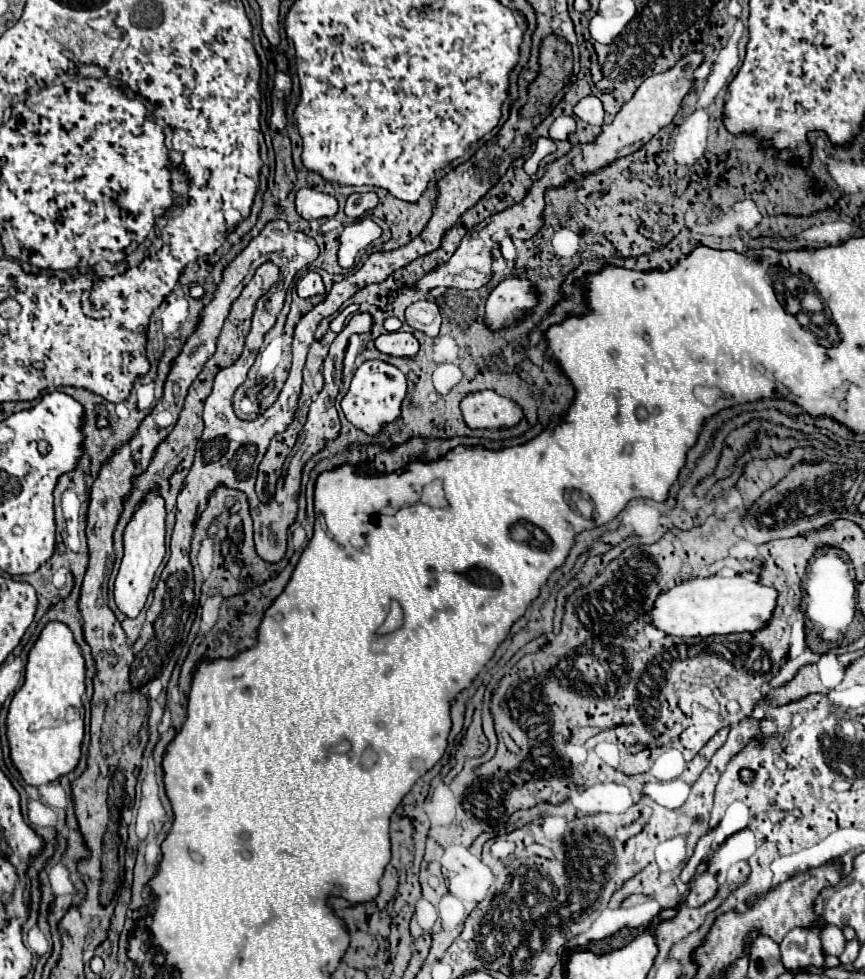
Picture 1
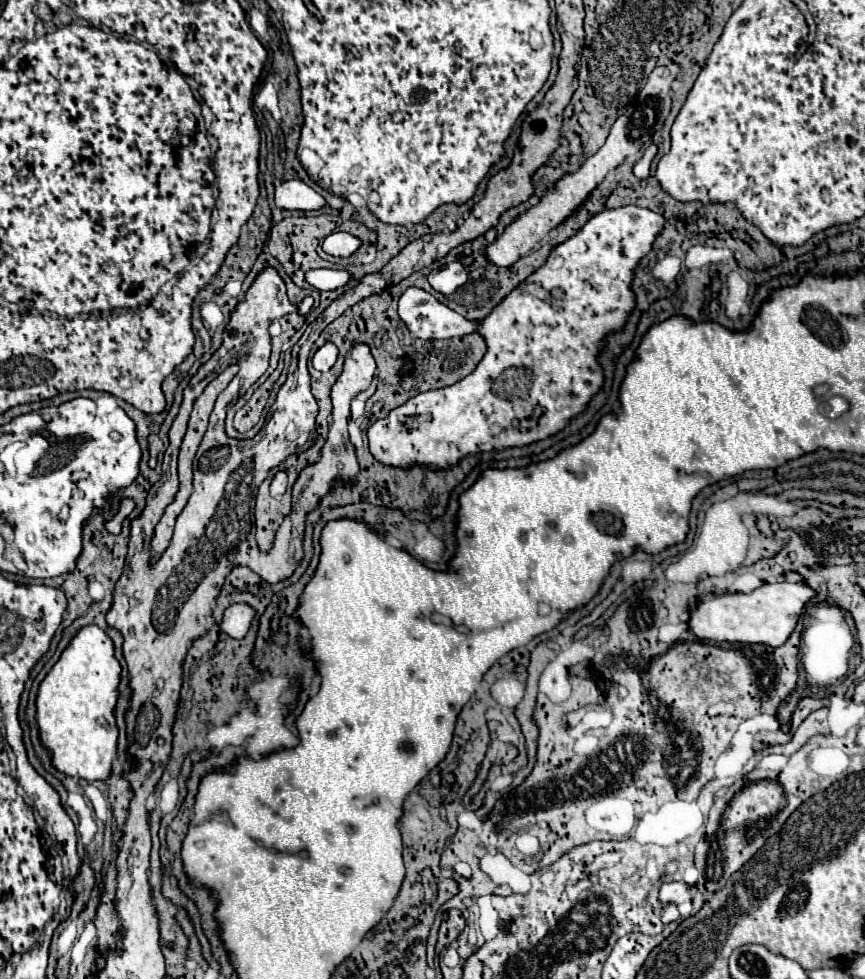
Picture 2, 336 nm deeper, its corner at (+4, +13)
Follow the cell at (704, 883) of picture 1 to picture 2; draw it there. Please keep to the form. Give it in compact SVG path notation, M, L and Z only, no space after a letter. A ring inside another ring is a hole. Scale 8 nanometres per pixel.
M669 881L663 883L659 889L659 899L661 903L683 903L687 899L691 899L691 885L681 883L681 881Z

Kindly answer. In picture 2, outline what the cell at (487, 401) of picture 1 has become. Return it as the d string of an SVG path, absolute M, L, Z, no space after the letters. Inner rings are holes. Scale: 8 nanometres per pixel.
M637 205L605 209L593 215L573 237L557 245L547 257L547 261L527 281L523 281L509 295L505 295L503 301L495 305L493 311L481 321L465 319L463 315L451 311L447 305L439 303L433 295L427 295L427 291L419 287L409 287L399 299L399 317L415 337L443 339L443 337L479 333L487 343L487 353L479 361L475 371L469 373L465 379L457 381L451 387L419 393L417 397L409 399L405 405L393 409L385 419L375 421L367 431L369 449L373 457L393 467L409 467L413 463L421 463L437 469L437 467L455 465L467 453L527 445L563 429L571 417L583 411L583 407L567 407L567 403L575 403L571 399L579 395L591 395L591 393L595 395L603 385L603 373L601 367L597 365L597 353L601 351L601 341L609 331L621 329L627 315L631 313L635 305L633 291L629 289L633 279L633 269L637 261L649 253L655 235L663 227L663 221L665 219L659 213L653 213ZM577 367L587 367L585 371L587 385L583 383L579 385L577 373L583 373L583 369ZM507 369L525 369L531 375L529 389L525 391L523 397L521 395L501 397L493 389L495 381ZM537 407L541 407L543 413L537 419L535 427L517 427L517 423L529 419Z

